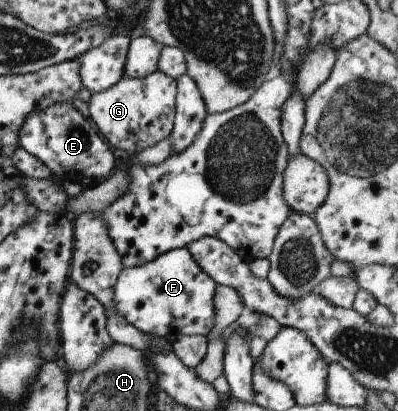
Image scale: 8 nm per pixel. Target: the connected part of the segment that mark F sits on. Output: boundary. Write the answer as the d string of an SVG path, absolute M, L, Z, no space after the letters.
M183 247L162 253L146 264L123 268L115 283L115 311L146 334L173 339L209 335L215 325L213 296L217 284Z

